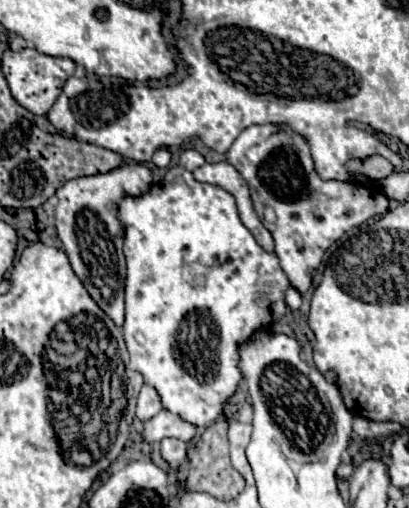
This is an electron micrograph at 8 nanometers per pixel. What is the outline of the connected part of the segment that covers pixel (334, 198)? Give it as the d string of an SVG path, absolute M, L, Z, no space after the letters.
M252 125L236 137L226 153L208 151L206 161L226 161L244 177L250 187L254 211L274 237L274 251L280 265L300 293L310 287L312 273L318 269L324 251L334 241L348 229L359 227L388 209L388 197L380 189L374 189L372 193L362 183L320 179L304 137L296 133L288 135L284 125Z

